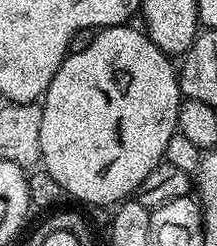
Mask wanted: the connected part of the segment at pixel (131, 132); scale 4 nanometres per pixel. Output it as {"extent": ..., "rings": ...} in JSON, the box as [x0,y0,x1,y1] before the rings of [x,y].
{"extent":[41,26,184,206],"rings":[[[115,26],[101,29],[95,35],[94,41],[88,46],[84,46],[84,50],[70,52],[59,66],[58,72],[52,78],[50,85],[46,87],[46,95],[41,101],[41,167],[52,178],[56,178],[56,182],[62,187],[62,191],[67,197],[69,195],[75,196],[76,199],[83,200],[86,204],[110,204],[109,206],[114,206],[127,198],[133,197],[138,191],[140,182],[144,182],[144,178],[148,178],[148,174],[152,174],[152,170],[156,170],[156,166],[165,161],[168,138],[172,138],[178,130],[178,107],[181,106],[184,97],[178,85],[178,68],[175,61],[167,56],[164,50],[160,50],[160,46],[156,46],[156,42],[152,42],[141,27],[130,27]]]}

